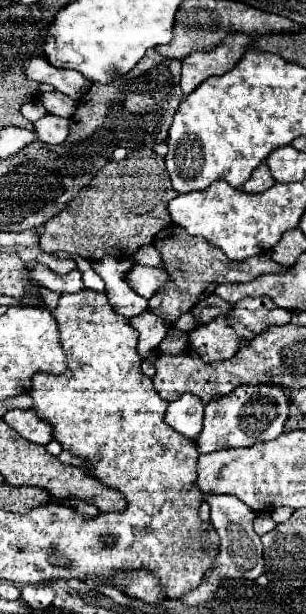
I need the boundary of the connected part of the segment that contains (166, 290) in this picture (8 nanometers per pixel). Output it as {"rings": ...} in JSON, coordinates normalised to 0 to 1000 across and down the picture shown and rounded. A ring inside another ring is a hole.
{"rings":[[[572,365],[546,368],[520,384],[507,384],[500,401],[520,407],[533,423],[533,440],[552,450],[552,463],[526,466],[493,485],[480,502],[507,508],[513,515],[539,518],[546,524],[572,524],[598,508],[624,505],[644,489],[670,479],[683,463],[742,463],[742,459],[820,459],[853,446],[905,446],[931,443],[931,433],[912,433],[899,423],[886,423],[873,414],[859,417],[820,417],[807,423],[748,423],[716,404],[696,397],[676,397],[663,384],[624,384],[598,371],[578,371]]]}

